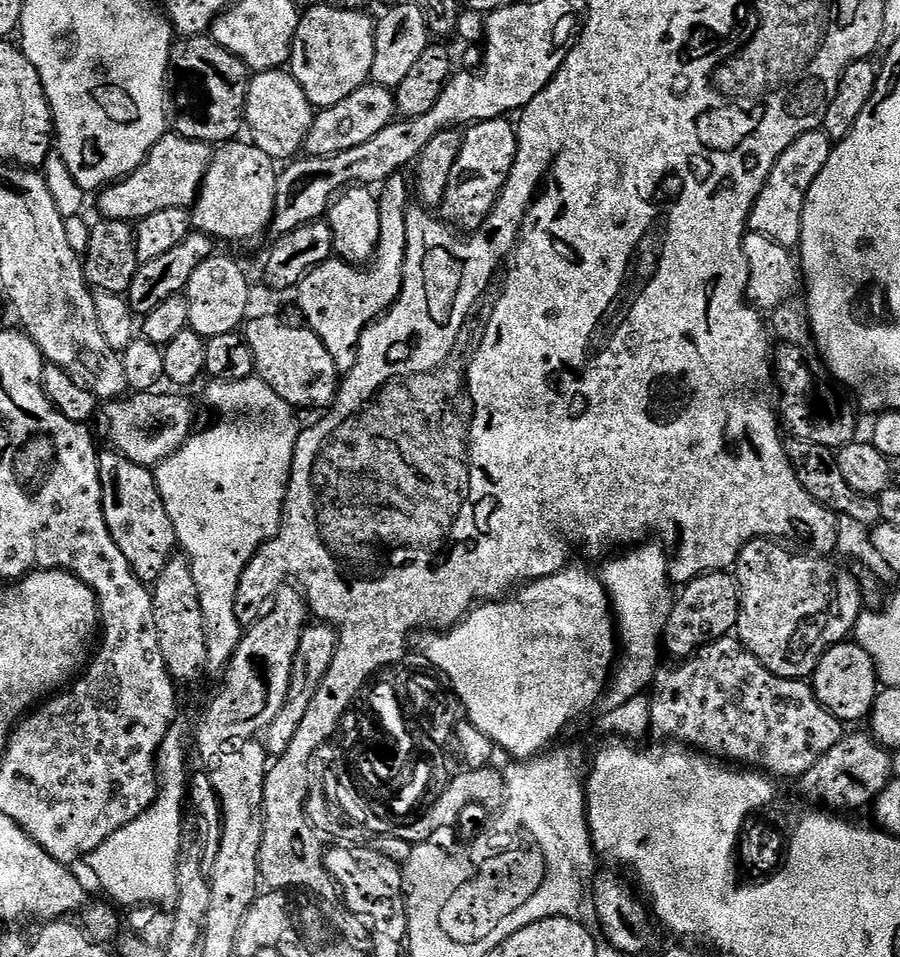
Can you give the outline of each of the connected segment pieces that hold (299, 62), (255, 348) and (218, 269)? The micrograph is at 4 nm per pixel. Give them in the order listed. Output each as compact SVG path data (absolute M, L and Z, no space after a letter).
M320 2L317 8L301 15L292 47L290 71L313 109L338 106L342 98L350 98L354 90L369 83L374 66L377 21L368 15L367 11L331 8L326 2Z
M254 316L247 321L246 339L254 354L255 375L264 380L266 386L270 386L270 390L274 390L274 394L278 394L278 398L282 398L297 410L312 407L324 410L331 406L336 401L338 381L341 379L342 373L337 370L330 350L326 350L320 337L314 335L311 328L307 326L299 328L298 325L287 324L286 321L279 320L276 316Z
M214 254L206 258L206 262L202 262L194 274L190 274L186 295L190 306L188 326L205 338L237 331L249 315L248 276L240 269L239 262L228 256Z

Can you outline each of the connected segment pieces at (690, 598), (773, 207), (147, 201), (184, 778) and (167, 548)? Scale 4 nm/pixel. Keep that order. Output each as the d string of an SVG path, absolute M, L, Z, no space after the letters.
M731 571L707 572L683 585L684 592L675 597L672 612L664 627L662 648L675 658L687 658L695 652L735 633L740 617L740 582Z
M823 130L799 136L774 162L770 178L766 178L766 186L762 186L748 215L748 232L762 234L778 242L778 246L783 248L795 249L802 234L802 214L806 194L810 194L810 186L814 186L814 178L822 174L822 166L826 166L833 147L834 142Z
M169 131L148 151L146 159L130 175L99 189L99 215L105 220L135 222L155 214L157 210L191 209L196 203L196 195L200 193L213 155L213 145L182 138L176 132Z
M174 726L166 734L166 738L157 754L158 763L158 787L156 789L156 800L147 810L134 822L119 828L98 850L94 850L86 858L86 865L96 875L98 883L104 887L104 892L109 896L109 901L117 900L120 904L127 906L161 906L160 904L175 905L178 895L178 862L182 855L180 843L184 840L184 808L186 812L186 789L190 779L188 772L188 744L190 748L190 732L180 726Z
M108 450L100 458L100 481L104 491L106 526L122 554L126 554L126 562L130 562L136 577L155 582L178 548L176 531L166 514L155 475L120 452Z

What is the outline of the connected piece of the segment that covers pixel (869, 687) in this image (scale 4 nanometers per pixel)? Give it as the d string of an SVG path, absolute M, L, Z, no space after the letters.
M855 642L836 644L829 648L812 673L810 683L816 689L820 703L829 708L841 722L860 720L863 716L865 719L872 711L876 693L882 688L876 663L870 658L870 654Z

